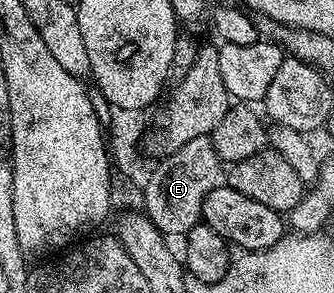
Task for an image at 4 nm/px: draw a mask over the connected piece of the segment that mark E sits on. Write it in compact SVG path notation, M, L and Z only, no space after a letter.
M211 136L190 139L190 143L182 143L182 147L178 147L178 151L167 154L161 161L164 162L157 169L151 170L149 181L143 188L144 205L142 209L146 216L152 220L154 227L158 227L158 231L163 233L165 238L173 239L172 237L177 237L177 239L180 239L188 234L195 225L201 224L202 203L206 195L221 184L222 162L218 151L214 151Z

